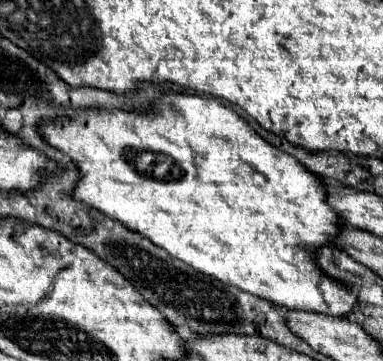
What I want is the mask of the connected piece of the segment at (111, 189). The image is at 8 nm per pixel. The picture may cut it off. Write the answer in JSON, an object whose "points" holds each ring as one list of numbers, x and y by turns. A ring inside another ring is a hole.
{"points":[[168,93,148,113,82,109,74,119,42,121,40,133,52,147,64,151,78,163,82,171,82,179,74,191,78,201,138,231,172,257,284,309,348,317,358,307,356,291,328,277,316,263,318,251,332,247,336,233,344,227,342,217,326,201,326,185,296,157,264,141,236,111,216,99],[144,151,164,153,174,159,174,179,160,181,140,175,136,159]]}

